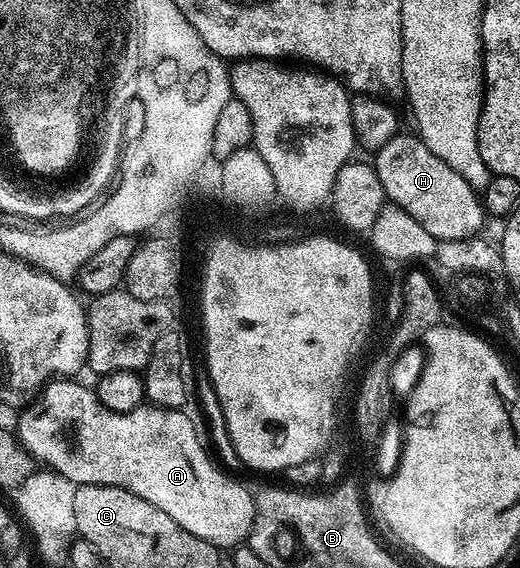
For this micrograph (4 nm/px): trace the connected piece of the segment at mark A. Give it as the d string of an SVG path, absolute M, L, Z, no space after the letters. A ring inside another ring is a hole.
M56 378L43 385L41 391L22 409L23 412L19 416L19 428L17 427L17 440L18 443L26 449L28 455L39 460L40 465L46 466L50 471L61 474L65 478L69 478L76 486L80 484L104 484L105 486L121 487L127 491L131 491L133 494L137 494L138 498L143 498L153 506L157 506L159 510L168 511L176 510L175 508L195 508L191 512L191 516L182 516L181 514L175 516L175 520L178 526L183 527L189 532L189 534L195 535L199 539L204 539L205 542L214 544L220 550L231 550L238 545L242 545L248 534L251 533L251 527L253 526L253 518L256 516L255 511L255 498L252 489L247 489L245 485L239 480L234 480L234 475L228 474L216 461L213 459L212 453L207 453L207 448L203 445L203 440L199 437L199 432L195 429L195 424L186 415L186 411L177 408L157 408L154 406L144 406L137 410L129 410L125 414L117 414L113 410L109 410L105 406L101 406L98 402L87 404L87 396L89 400L89 388L83 384L78 384L78 379L75 378ZM95 443L97 447L103 448L103 456L107 460L111 460L111 464L94 464L93 461L87 460L87 444Z

